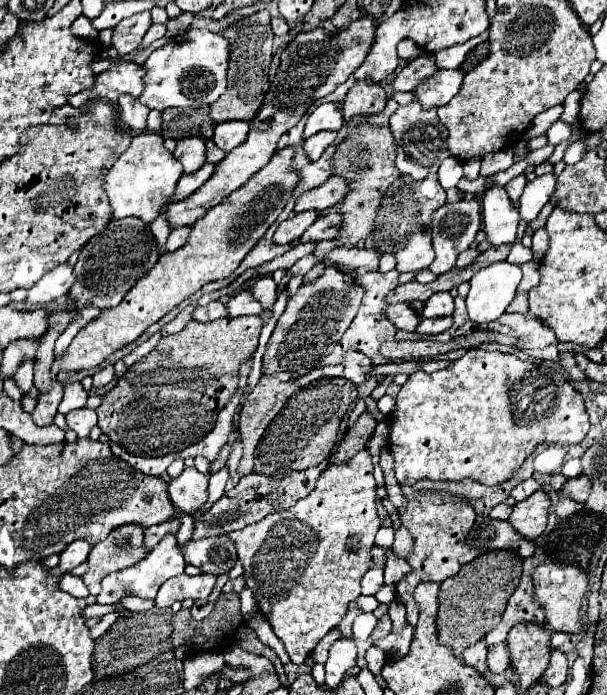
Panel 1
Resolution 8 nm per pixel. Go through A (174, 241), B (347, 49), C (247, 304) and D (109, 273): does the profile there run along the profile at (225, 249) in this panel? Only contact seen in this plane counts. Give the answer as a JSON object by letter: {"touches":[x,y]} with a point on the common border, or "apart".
{"A":{"touches":[184,242]},"B":{"touches":[235,189]},"C":"apart","D":{"touches":[134,285]}}

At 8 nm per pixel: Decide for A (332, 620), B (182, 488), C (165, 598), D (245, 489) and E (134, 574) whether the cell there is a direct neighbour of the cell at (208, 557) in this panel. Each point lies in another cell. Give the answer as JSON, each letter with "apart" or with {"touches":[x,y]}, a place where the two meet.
{"A":{"touches":[234,545]},"B":"apart","C":{"touches":[208,573]},"D":{"touches":[209,535]},"E":{"touches":[180,554]}}

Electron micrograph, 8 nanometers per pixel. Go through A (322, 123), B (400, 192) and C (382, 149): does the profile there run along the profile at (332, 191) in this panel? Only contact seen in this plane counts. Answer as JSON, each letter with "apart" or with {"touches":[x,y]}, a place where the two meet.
{"A":"apart","B":"apart","C":{"touches":[344,194]}}

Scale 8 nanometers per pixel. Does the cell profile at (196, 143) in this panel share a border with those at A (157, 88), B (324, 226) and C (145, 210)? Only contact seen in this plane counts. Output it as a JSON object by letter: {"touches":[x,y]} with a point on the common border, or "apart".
{"A":"apart","B":"apart","C":{"touches":[178,161]}}

